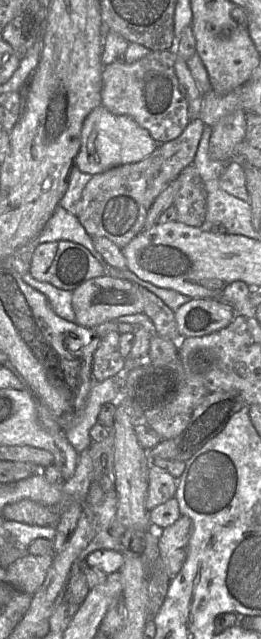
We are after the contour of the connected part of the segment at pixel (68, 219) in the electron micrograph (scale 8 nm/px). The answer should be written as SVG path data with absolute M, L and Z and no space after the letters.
M58 206L42 231L37 236L38 244L52 241L67 240L84 246L104 268L107 264L95 249L92 237L81 225L77 216Z

